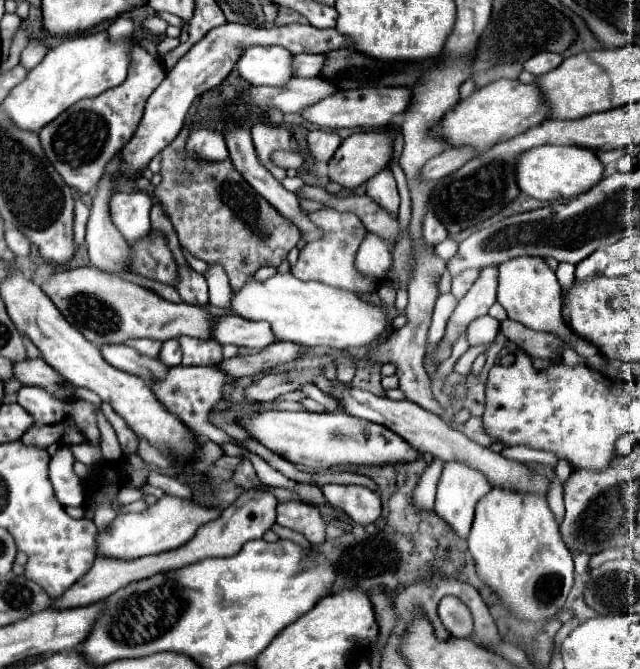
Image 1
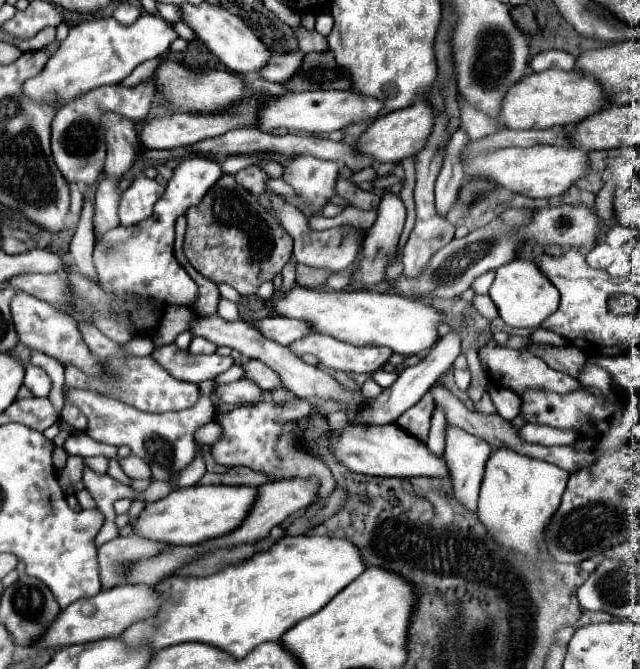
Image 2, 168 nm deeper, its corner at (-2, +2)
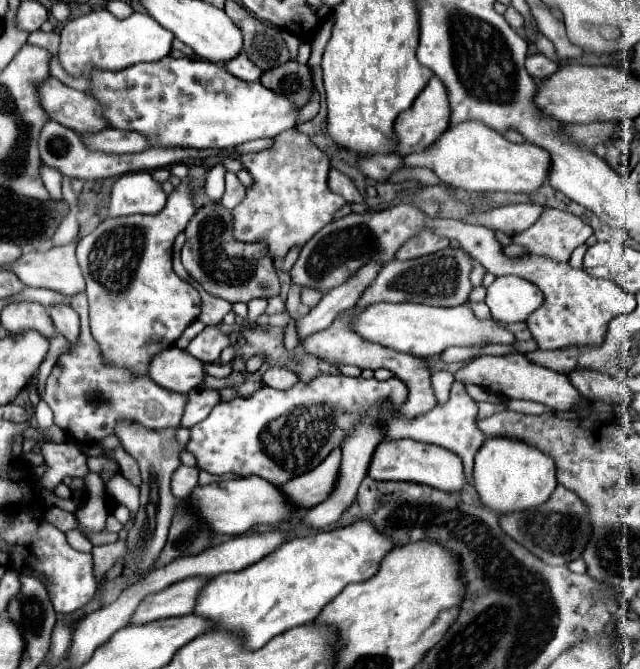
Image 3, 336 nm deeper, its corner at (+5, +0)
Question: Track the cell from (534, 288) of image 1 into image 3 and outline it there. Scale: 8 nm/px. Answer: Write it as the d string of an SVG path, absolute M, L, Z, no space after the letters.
M499 276L489 288L487 288L487 306L491 308L491 316L501 322L501 324L511 324L511 322L525 322L531 312L537 310L537 306L543 304L543 294L541 290L531 284L525 278L519 276Z

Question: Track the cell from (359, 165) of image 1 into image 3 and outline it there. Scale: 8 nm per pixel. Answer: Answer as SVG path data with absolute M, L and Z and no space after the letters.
M433 76L429 80L429 84L423 88L423 92L415 98L413 106L407 112L401 112L397 116L397 122L395 122L395 134L399 138L397 154L407 156L411 152L419 152L419 150L431 146L449 128L449 116L451 116L451 108L449 108L447 90L445 90L443 82L437 76Z

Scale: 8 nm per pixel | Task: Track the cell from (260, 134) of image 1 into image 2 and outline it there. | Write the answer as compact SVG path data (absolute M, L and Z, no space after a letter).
M248 166L236 174L236 180L240 186L250 190L252 194L262 194L262 192L266 192L272 176L268 172L264 172L260 166Z

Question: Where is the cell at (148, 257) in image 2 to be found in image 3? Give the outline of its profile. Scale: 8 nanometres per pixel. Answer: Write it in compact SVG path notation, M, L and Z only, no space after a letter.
M185 178L167 198L167 206L159 214L107 218L77 244L77 262L87 280L91 336L99 344L105 364L125 368L133 376L149 376L149 360L155 358L155 354L159 354L163 348L171 348L171 344L175 344L183 330L193 320L197 320L201 310L199 292L191 284L181 280L171 266L173 242L193 216L195 206L189 192L189 180Z

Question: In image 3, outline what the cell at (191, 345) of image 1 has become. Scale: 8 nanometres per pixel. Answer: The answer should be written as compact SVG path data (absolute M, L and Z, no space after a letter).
M207 326L199 336L195 336L191 340L191 344L187 346L187 352L195 358L201 358L203 362L217 362L219 354L223 352L223 348L231 346L231 338L229 334L221 332L217 326Z

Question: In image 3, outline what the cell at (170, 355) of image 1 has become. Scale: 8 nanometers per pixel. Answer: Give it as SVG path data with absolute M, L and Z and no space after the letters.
M195 320L193 324L189 324L189 326L187 326L187 330L181 334L181 338L175 342L175 346L179 346L179 348L183 348L183 350L185 350L185 348L187 348L187 344L189 344L189 342L191 342L191 340L193 340L193 338L203 330L203 328L205 328L205 326L203 326L203 322Z

